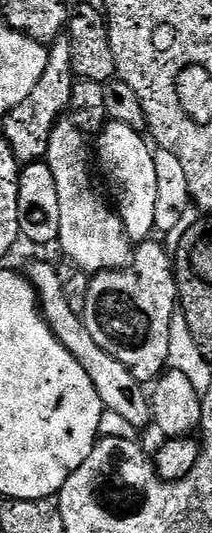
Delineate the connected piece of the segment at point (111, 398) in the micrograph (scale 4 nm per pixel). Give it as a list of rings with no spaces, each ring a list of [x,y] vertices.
[[[38,262],[31,266],[28,271],[31,286],[39,294],[39,303],[43,311],[43,317],[49,324],[54,335],[64,344],[66,350],[72,352],[72,356],[88,373],[92,380],[93,387],[97,390],[97,395],[103,404],[104,410],[116,412],[120,417],[125,418],[138,430],[153,423],[153,407],[144,406],[143,396],[147,394],[143,383],[136,381],[131,373],[114,357],[108,356],[106,352],[92,339],[91,333],[86,328],[86,323],[82,321],[79,313],[73,312],[69,308],[68,297],[64,294],[61,276],[57,267],[46,262]]]

